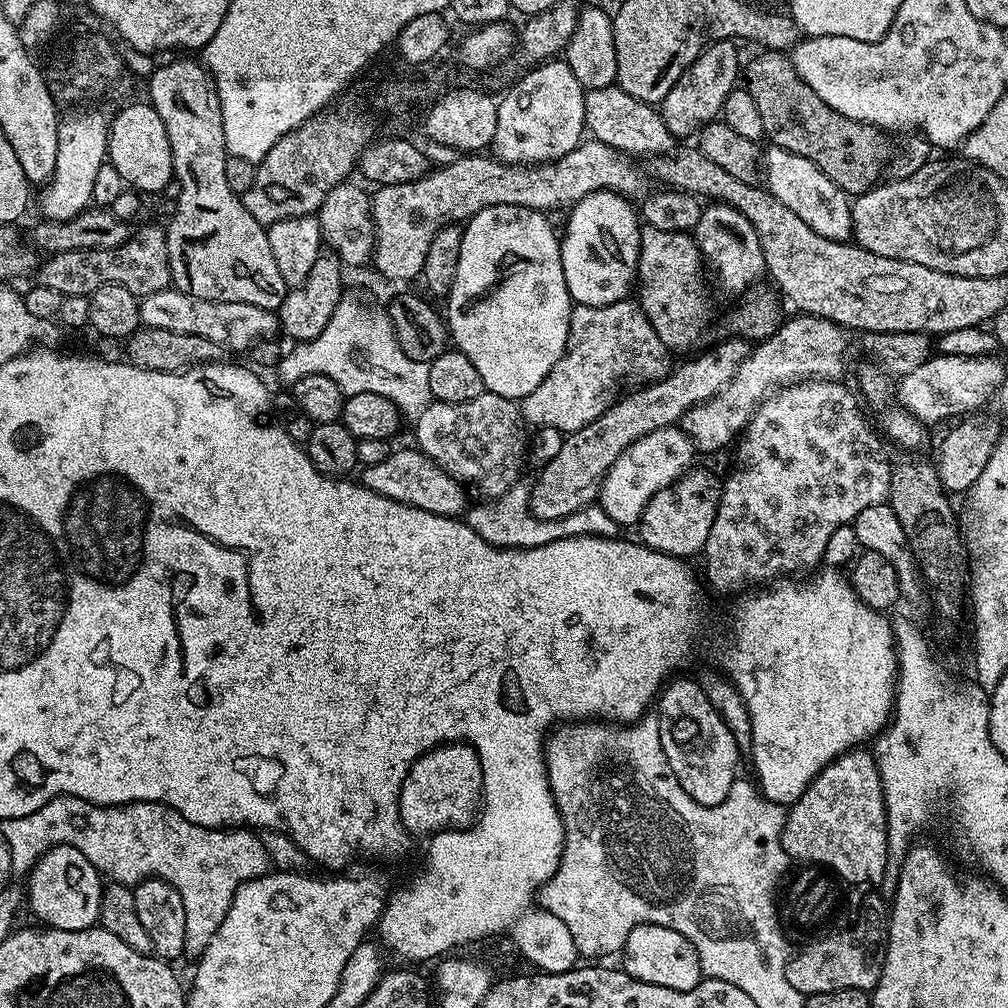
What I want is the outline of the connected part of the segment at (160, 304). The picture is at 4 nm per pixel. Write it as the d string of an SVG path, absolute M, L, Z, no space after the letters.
M174 286L158 290L140 300L140 322L145 328L174 330L174 334L198 334L218 342L225 353L247 353L260 340L271 340L280 332L280 317L273 309L250 306L250 302L214 302L180 292Z

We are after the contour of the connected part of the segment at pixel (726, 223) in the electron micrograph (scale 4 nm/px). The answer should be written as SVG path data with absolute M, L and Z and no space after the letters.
M709 203L701 211L694 235L701 256L711 275L712 272L716 275L722 291L729 292L735 298L743 297L757 283L755 280L765 275L762 242L758 242L758 234L750 224L750 218L746 218L746 214L731 208L729 204Z

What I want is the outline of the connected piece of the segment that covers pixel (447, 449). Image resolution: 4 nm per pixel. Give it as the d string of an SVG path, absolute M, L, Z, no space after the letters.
M487 390L466 403L433 401L414 422L414 428L420 451L457 480L474 483L487 499L499 499L521 479L528 425L517 401Z

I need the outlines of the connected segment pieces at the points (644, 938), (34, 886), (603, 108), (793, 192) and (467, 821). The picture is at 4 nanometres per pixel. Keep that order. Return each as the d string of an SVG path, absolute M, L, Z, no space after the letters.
M640 924L635 927L627 936L627 941L622 949L623 956L623 971L630 973L642 982L650 982L654 986L666 986L670 990L694 990L694 986L698 986L702 979L698 950L685 936L678 934L678 930L670 930L666 926Z
M60 844L49 852L45 852L36 861L36 865L33 866L31 872L27 873L26 880L28 880L26 904L27 907L28 904L32 907L32 912L40 919L39 923L41 925L57 928L58 930L86 930L87 928L97 927L106 884L100 871L94 866L90 866L87 858L80 851L74 850L74 846Z
M619 86L589 88L584 93L584 126L593 140L610 146L615 152L633 154L641 152L647 158L667 156L673 151L674 138L666 130L666 122L653 105L626 94Z
M775 146L769 149L769 152L767 149L763 153L762 168L766 176L768 172L766 187L774 194L774 198L778 198L782 206L790 206L790 210L794 210L794 214L798 214L798 218L802 218L802 222L806 222L810 230L822 234L822 238L851 241L852 209L846 193L837 184L830 182L830 178L826 178L826 174L822 174L822 170L818 170L818 166L810 162L810 158L790 154L790 150Z
M457 742L430 749L416 759L400 787L400 820L405 833L428 836L443 828L467 829L477 819L483 791L482 766L471 746Z

